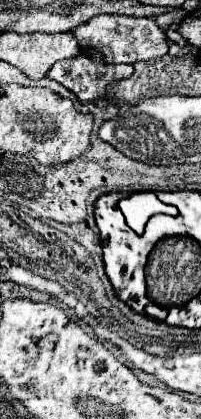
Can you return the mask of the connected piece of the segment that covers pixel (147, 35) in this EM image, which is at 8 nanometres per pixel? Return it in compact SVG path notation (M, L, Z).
M93 16L91 20L79 24L71 30L77 38L79 48L91 60L107 62L107 64L135 64L139 60L151 60L163 56L169 46L165 42L165 34L159 30L153 18L131 18L131 16Z

